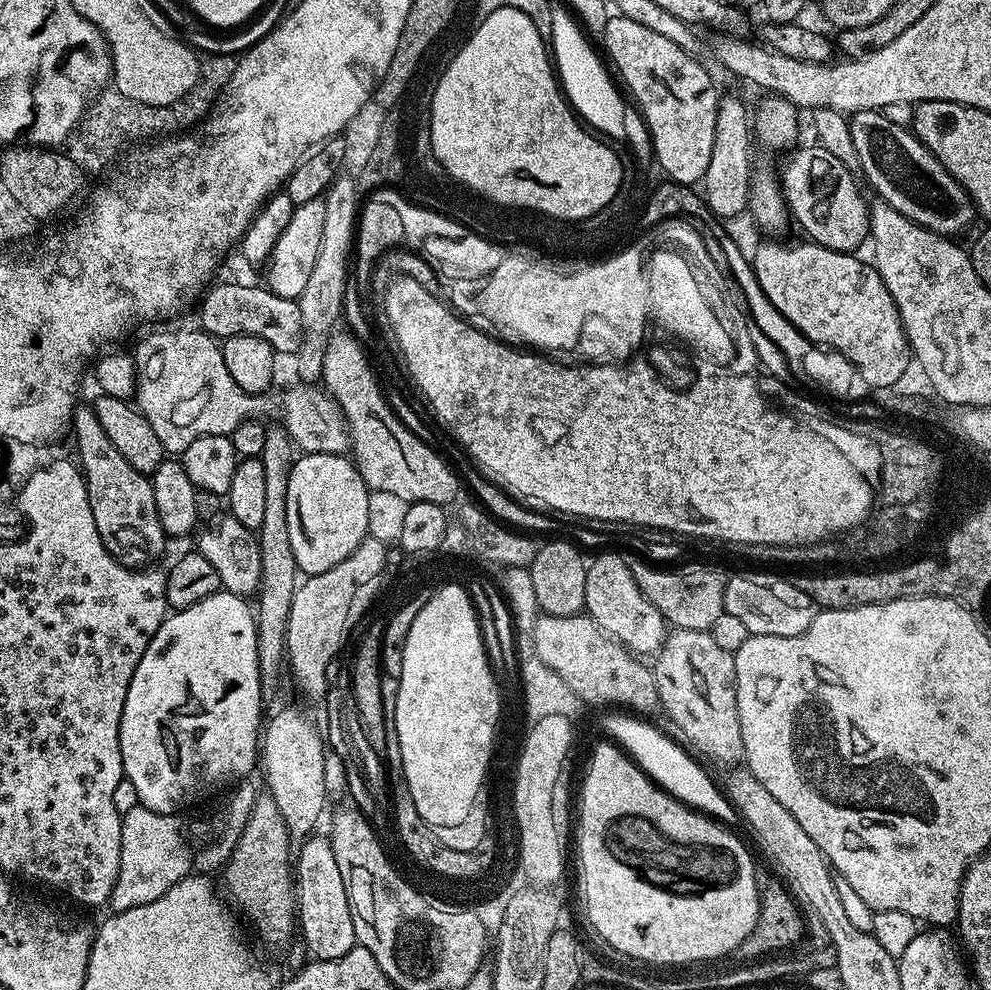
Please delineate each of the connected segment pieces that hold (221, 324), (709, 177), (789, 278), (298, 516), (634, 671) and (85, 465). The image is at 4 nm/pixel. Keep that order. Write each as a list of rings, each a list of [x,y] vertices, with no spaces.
[[[218,282],[206,294],[200,304],[201,329],[218,340],[234,336],[260,337],[271,345],[273,351],[285,350],[286,342],[296,344],[302,338],[301,314],[297,301],[282,298],[263,285],[238,286],[238,284]]]
[[[720,96],[718,118],[714,121],[714,146],[710,150],[710,166],[702,181],[702,195],[709,213],[716,216],[736,216],[748,206],[748,191],[752,185],[752,144],[754,128],[750,123],[750,108],[736,96]]]
[[[803,243],[788,244],[785,248],[779,248],[776,244],[760,244],[756,248],[756,253],[751,253],[752,269],[766,298],[774,302],[776,309],[807,340],[841,352],[856,367],[857,373],[865,380],[869,389],[890,386],[905,379],[904,371],[908,368],[908,360],[910,364],[908,335],[904,333],[898,306],[890,290],[886,290],[886,282],[882,282],[875,267],[871,263],[863,264],[858,258],[859,255],[835,252],[821,244]]]
[[[309,452],[301,455],[289,472],[289,490],[286,493],[286,521],[289,522],[290,547],[298,569],[305,577],[317,576],[330,566],[338,566],[342,558],[350,558],[368,533],[368,498],[370,489],[364,484],[355,463],[347,455]]]
[[[581,614],[541,620],[537,629],[537,648],[540,648],[544,660],[567,676],[566,682],[579,691],[585,705],[619,706],[644,718],[651,717],[651,712],[661,711],[653,669],[641,657],[629,652],[620,641],[602,631],[591,616]]]
[[[77,406],[72,409],[70,436],[76,439],[76,452],[80,455],[78,467],[84,474],[86,494],[90,502],[90,510],[94,514],[94,526],[98,526],[98,534],[108,553],[119,564],[125,564],[128,568],[137,570],[159,561],[156,559],[164,552],[166,537],[162,530],[162,522],[158,518],[158,510],[154,506],[154,490],[151,479],[145,473],[134,470],[134,466],[130,466],[130,462],[126,462],[122,450],[118,450],[118,446],[114,446],[114,442],[110,442],[102,422],[96,417],[95,407]]]

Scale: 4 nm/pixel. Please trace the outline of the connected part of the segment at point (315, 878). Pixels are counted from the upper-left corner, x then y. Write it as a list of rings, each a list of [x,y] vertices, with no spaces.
[[[313,834],[299,845],[300,857],[294,860],[294,891],[298,905],[298,936],[304,939],[312,960],[337,960],[357,947],[354,918],[342,886],[342,874],[327,835]]]

